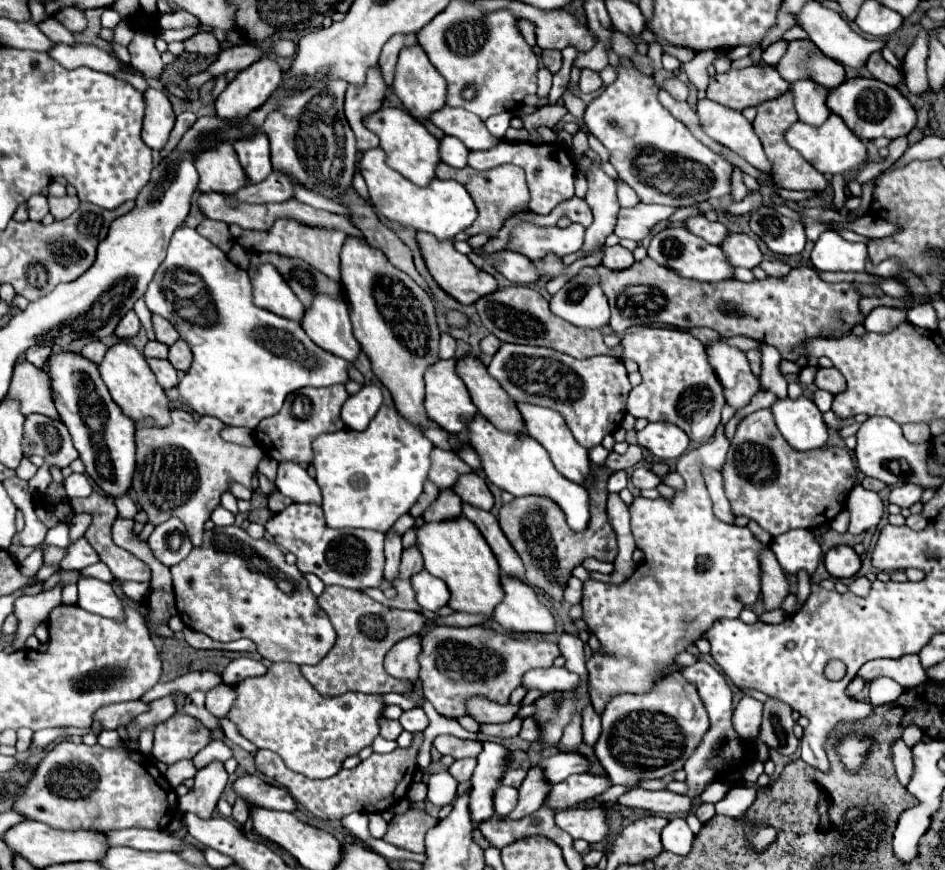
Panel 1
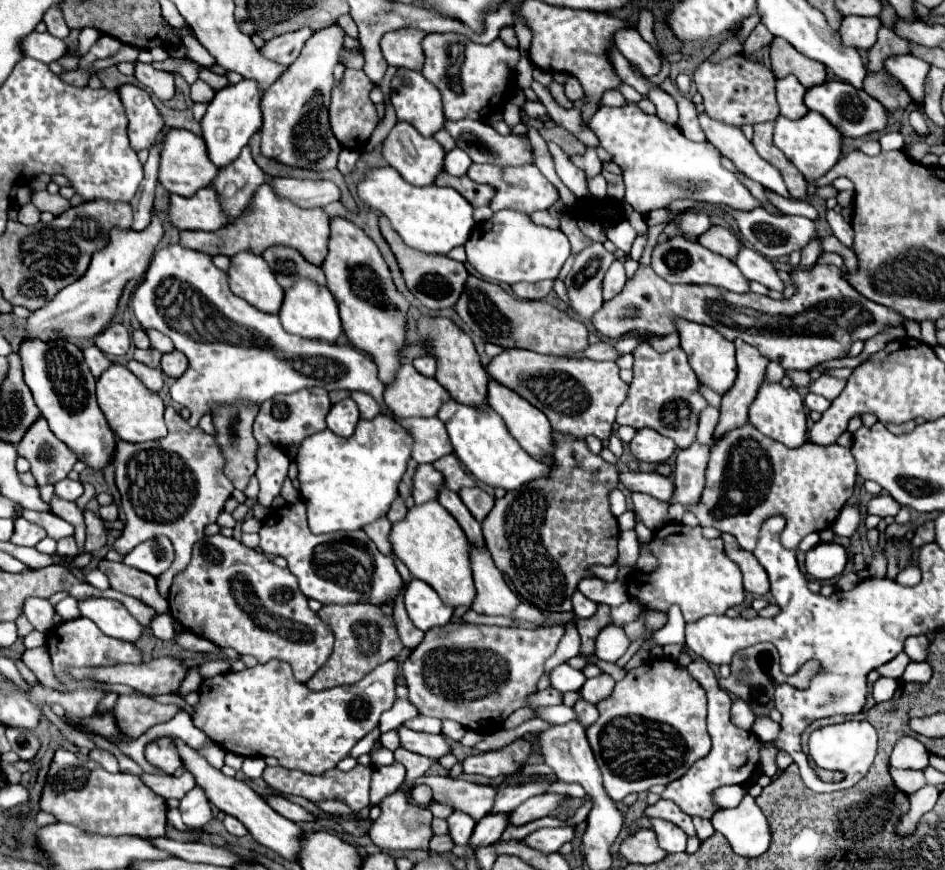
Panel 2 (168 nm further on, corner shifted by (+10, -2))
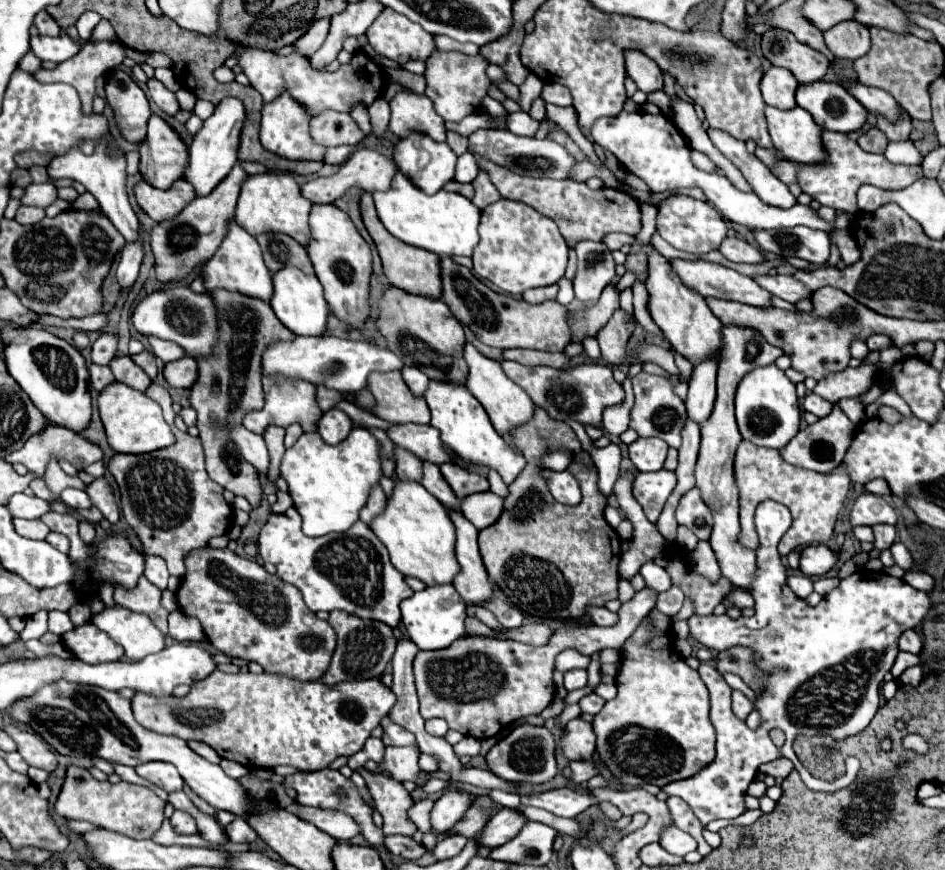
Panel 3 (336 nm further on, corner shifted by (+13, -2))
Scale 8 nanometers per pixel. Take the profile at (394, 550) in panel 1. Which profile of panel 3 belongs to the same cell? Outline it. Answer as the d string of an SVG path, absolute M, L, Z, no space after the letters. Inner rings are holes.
M375 484L375 486L371 488L371 494L369 494L367 504L365 504L363 510L361 510L361 520L363 520L365 524L371 524L371 520L385 510L385 502L387 502L385 492L381 490L379 484Z

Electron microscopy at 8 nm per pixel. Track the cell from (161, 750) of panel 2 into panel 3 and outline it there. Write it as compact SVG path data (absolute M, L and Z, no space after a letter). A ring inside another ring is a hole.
M145 762L141 766L135 768L135 772L145 778L147 782L167 790L167 792L175 792L175 790L183 790L185 782L179 776L179 772L175 770L175 766L167 764L167 762Z

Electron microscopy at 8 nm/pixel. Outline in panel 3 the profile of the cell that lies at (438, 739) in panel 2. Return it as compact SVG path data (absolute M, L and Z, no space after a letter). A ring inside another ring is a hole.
M383 718L381 720L381 728L383 728L383 742L389 746L411 746L411 744L417 744L415 742L415 736L409 732L409 730L405 730L405 728L401 728L399 724L395 724L395 722L391 722L389 718Z

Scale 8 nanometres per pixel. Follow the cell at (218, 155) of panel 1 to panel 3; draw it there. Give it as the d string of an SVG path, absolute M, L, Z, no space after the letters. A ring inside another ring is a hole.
M157 114L149 118L147 138L139 146L139 156L139 172L151 186L167 190L175 180L183 178L183 170L187 166L187 146Z

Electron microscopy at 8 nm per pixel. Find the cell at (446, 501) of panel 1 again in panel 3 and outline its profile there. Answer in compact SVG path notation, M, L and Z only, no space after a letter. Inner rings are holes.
M395 446L395 474L399 480L421 480L421 460L409 450Z

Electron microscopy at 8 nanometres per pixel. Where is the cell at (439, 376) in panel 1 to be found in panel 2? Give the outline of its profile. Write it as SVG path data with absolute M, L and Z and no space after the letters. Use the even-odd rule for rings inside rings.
M404 364L398 370L394 384L386 386L384 400L398 418L430 418L438 414L444 402L450 402L450 394L446 392L446 388L440 386L436 378L426 378L424 374L418 374L418 370L414 370L412 364Z

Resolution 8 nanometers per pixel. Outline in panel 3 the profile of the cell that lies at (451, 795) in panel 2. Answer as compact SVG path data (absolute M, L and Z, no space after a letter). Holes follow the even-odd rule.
M447 790L431 810L431 832L441 834L447 832L469 808L469 800L473 800L467 792Z

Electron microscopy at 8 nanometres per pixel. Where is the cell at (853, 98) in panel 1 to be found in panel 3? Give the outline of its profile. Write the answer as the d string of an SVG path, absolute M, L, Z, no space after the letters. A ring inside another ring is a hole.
M837 82L801 84L795 92L797 106L807 110L823 130L857 132L863 128L867 110Z

